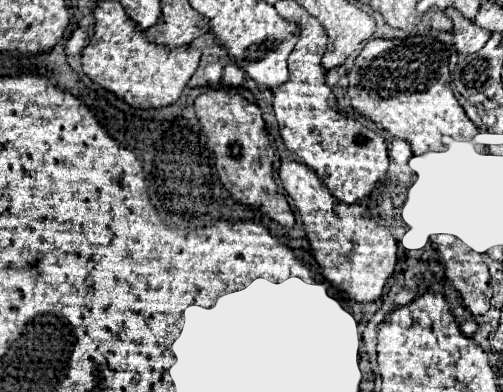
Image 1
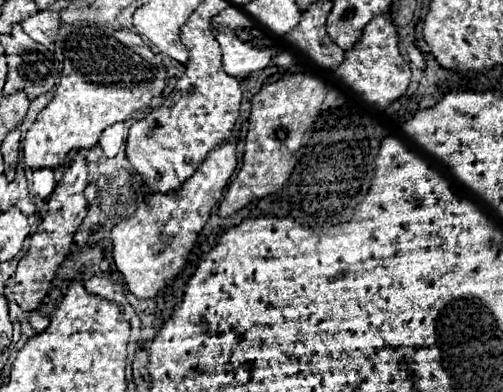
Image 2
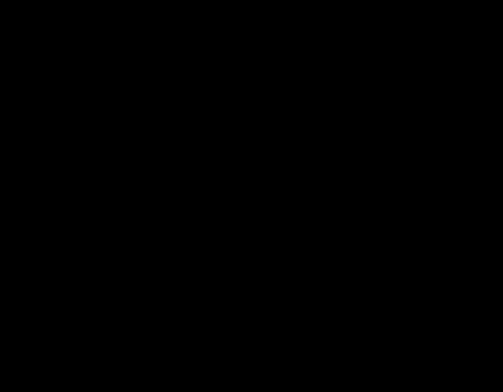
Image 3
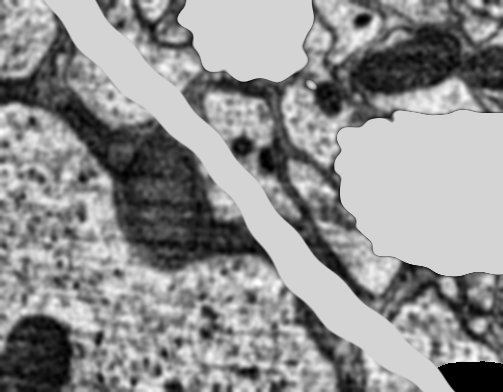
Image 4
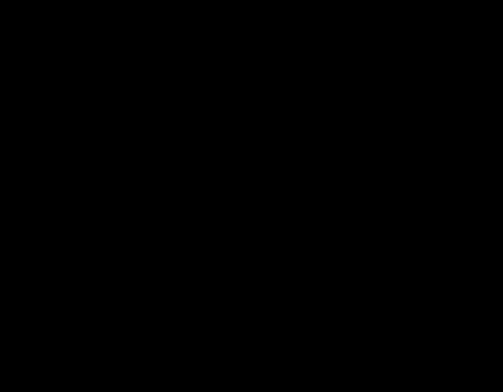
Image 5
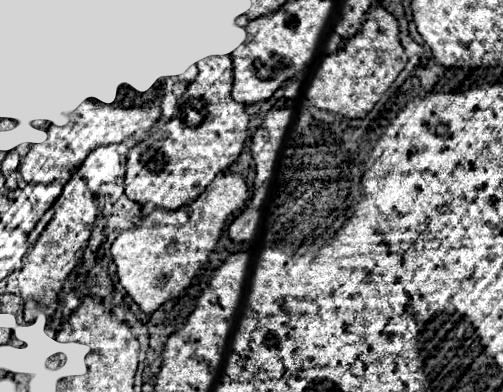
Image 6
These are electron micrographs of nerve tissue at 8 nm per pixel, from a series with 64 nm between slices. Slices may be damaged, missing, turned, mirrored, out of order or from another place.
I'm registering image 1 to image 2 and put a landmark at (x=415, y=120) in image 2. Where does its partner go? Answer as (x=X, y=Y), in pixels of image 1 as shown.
(x=73, y=103)

